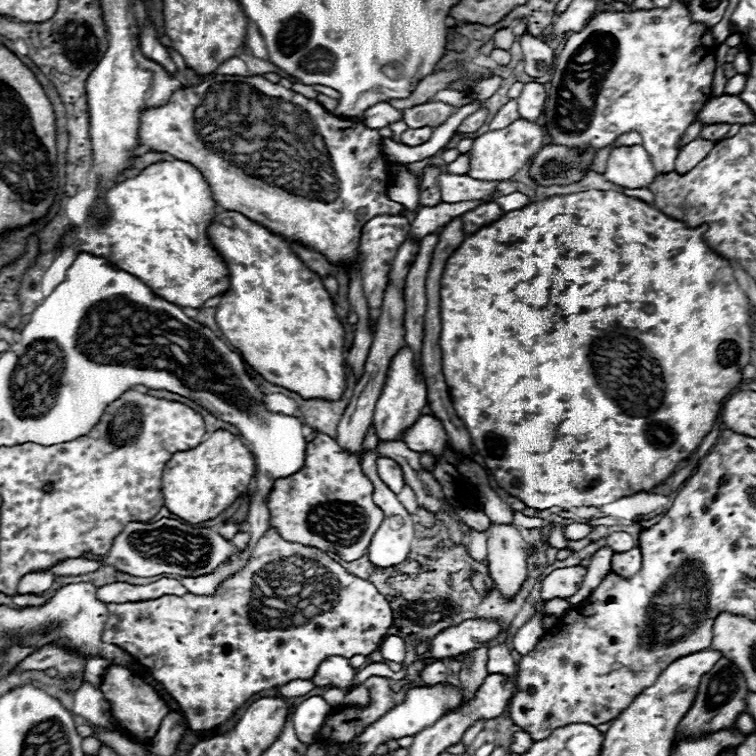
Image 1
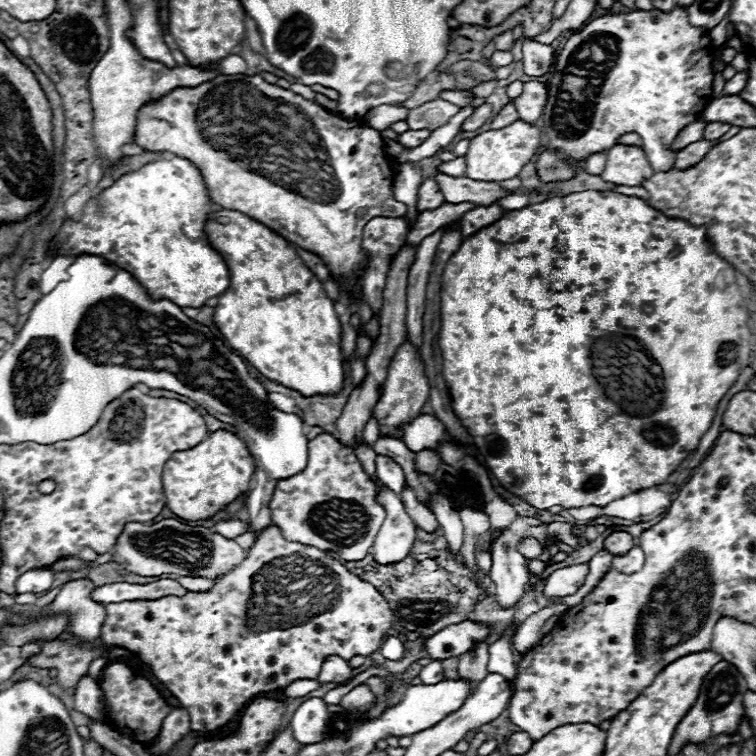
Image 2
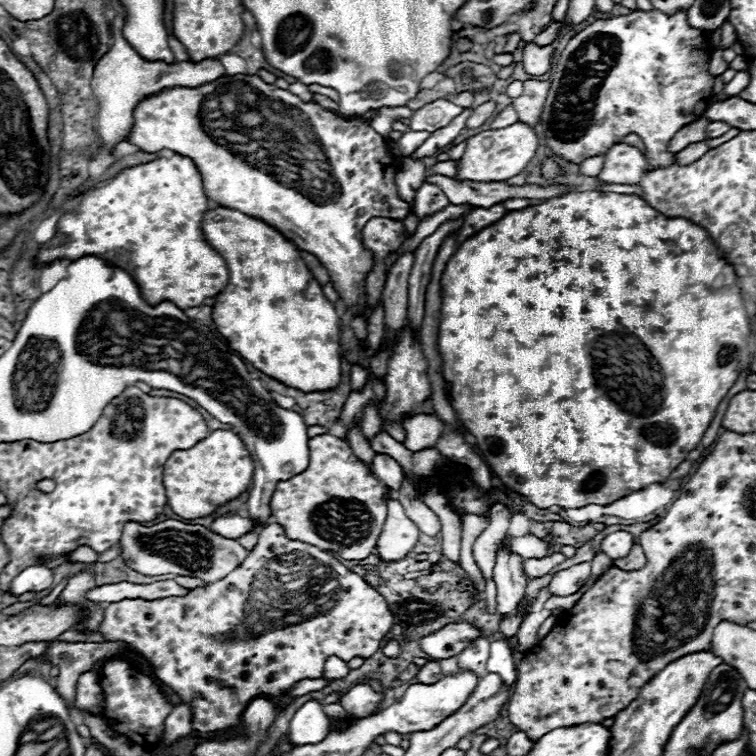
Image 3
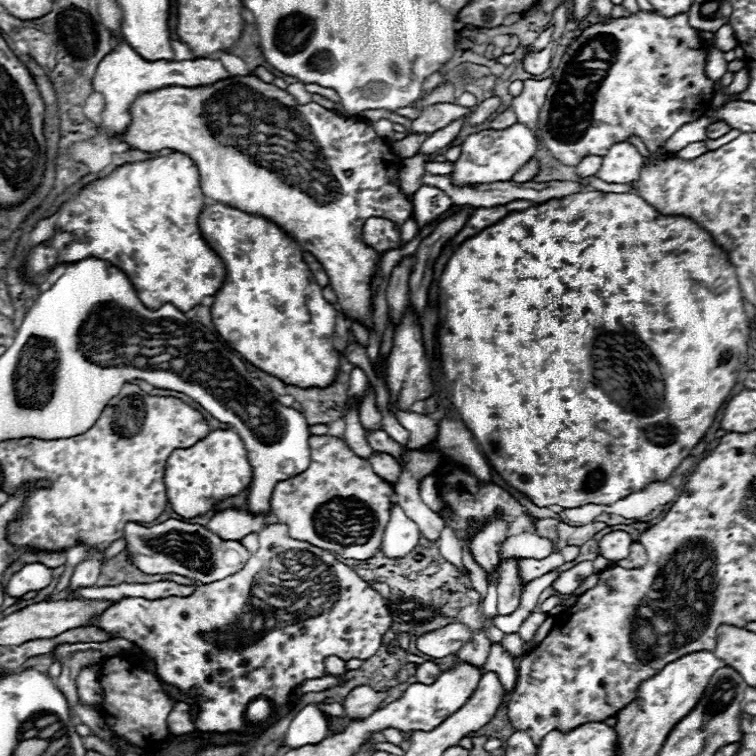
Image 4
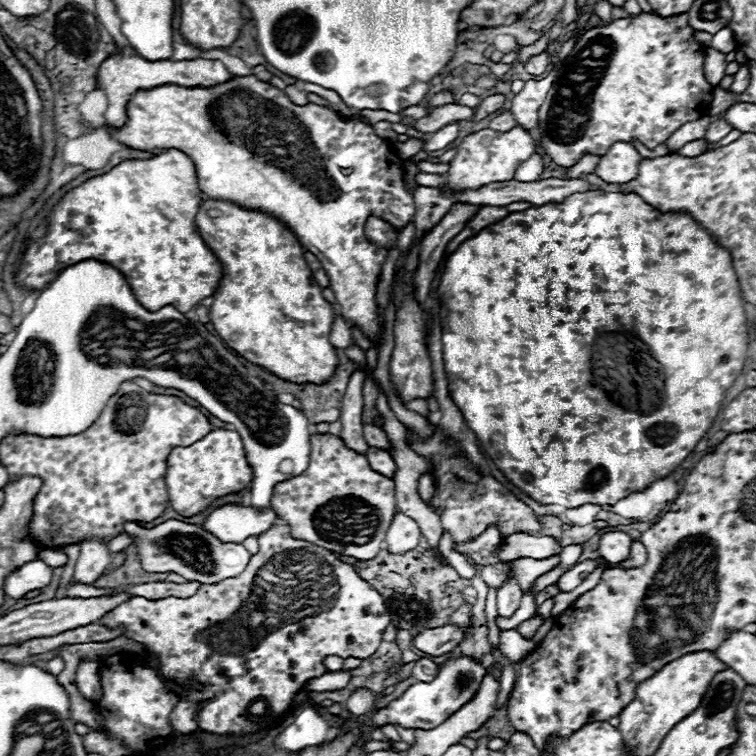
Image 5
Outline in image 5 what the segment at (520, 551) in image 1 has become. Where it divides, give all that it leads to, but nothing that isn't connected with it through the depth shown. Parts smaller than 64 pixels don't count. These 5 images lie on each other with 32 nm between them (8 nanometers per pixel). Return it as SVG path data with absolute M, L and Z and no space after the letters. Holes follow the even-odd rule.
M514 580L506 582L498 590L498 616L510 618L518 610L518 606L520 606L520 596L522 596L522 592L520 592L518 584Z

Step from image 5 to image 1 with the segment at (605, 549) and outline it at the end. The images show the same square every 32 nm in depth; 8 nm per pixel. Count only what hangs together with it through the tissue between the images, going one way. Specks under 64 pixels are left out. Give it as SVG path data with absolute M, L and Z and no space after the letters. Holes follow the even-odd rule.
M612 532L606 538L606 546L610 546L614 552L628 552L630 548L636 546L636 540L626 532Z

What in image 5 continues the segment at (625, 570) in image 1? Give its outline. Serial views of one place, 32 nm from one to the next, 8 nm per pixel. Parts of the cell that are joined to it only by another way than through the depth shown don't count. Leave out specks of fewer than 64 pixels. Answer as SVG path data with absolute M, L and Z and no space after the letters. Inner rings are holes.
M634 540L632 542L632 548L630 548L630 556L620 564L622 568L638 568L646 562L646 548L642 542Z

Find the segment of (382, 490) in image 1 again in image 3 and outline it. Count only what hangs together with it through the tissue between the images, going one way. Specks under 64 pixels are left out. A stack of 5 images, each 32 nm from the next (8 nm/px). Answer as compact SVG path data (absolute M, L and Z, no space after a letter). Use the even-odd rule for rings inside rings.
M358 424L352 426L352 430L350 430L348 436L346 436L346 442L350 444L352 452L354 452L362 462L366 462L366 464L372 468L372 458L374 458L376 452L370 448L370 444L368 444L368 440L364 438L362 428L360 428ZM388 496L388 518L378 538L378 554L382 560L404 558L418 542L418 526L404 514L404 508L394 496Z

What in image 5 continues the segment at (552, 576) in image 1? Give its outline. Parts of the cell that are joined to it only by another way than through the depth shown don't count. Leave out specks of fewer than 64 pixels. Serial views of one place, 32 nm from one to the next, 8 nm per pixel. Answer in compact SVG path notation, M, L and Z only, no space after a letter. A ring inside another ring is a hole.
M582 560L578 562L574 568L570 568L568 572L562 574L562 578L556 582L560 586L562 592L570 592L574 590L588 574L592 574L596 570L596 560Z

